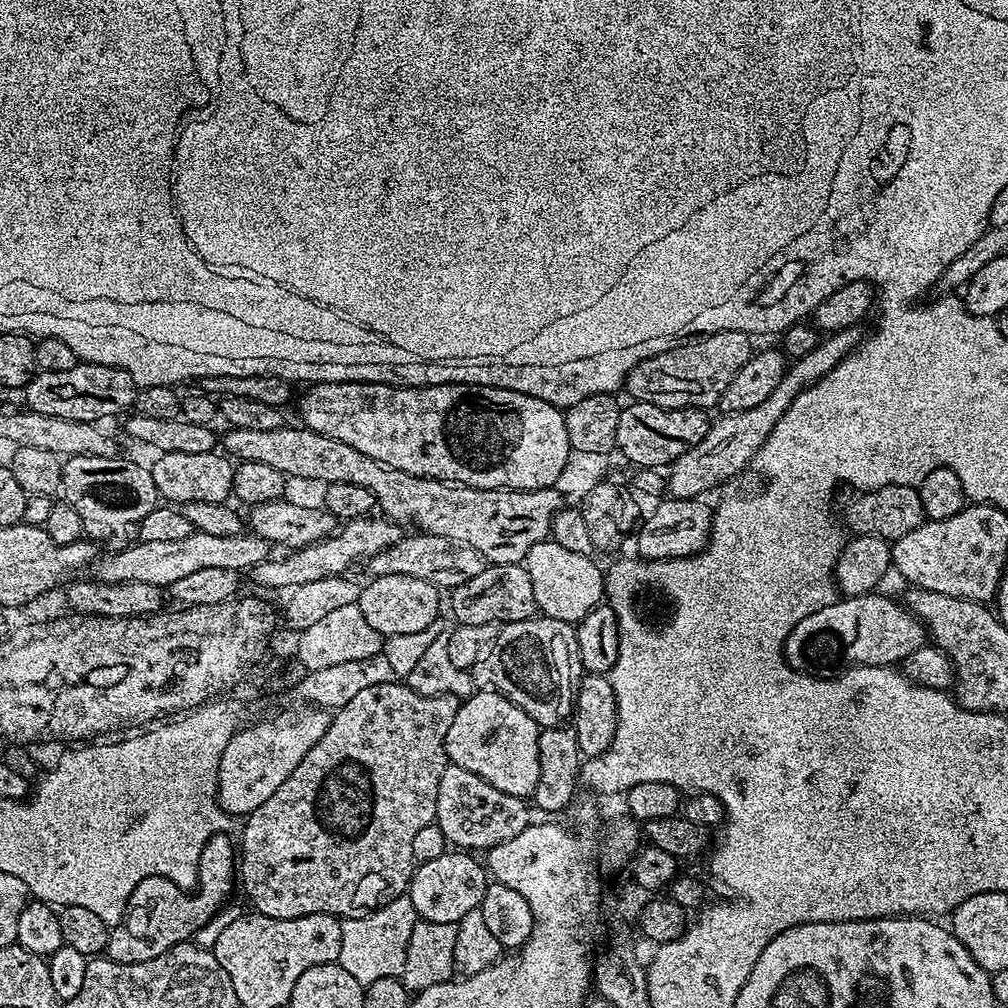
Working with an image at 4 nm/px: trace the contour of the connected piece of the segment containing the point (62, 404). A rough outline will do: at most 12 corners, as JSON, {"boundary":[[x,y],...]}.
{"boundary":[[126,370],[37,371],[30,412],[104,422],[135,405]]}

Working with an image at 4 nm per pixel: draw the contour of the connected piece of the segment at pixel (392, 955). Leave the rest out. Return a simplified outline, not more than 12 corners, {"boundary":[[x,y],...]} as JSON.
{"boundary":[[406,894],[344,920],[339,964],[362,986],[400,978],[417,921]]}

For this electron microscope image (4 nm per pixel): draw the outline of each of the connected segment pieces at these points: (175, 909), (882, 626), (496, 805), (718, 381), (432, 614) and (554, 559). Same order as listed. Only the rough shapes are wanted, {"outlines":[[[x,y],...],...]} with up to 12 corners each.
{"outlines":[[[228,834],[200,848],[193,892],[132,888],[107,959],[137,964],[191,941],[237,883]],[[879,591],[837,598],[784,640],[804,676],[900,666],[926,629]],[[448,763],[435,824],[487,850],[530,823],[525,797]],[[708,332],[638,362],[631,399],[715,409],[753,337]],[[406,574],[360,589],[364,618],[385,638],[437,623],[441,589]],[[554,539],[522,561],[537,609],[577,625],[605,599],[593,557]]]}

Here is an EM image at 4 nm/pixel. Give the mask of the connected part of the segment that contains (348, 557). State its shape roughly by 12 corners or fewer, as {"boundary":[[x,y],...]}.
{"boundary":[[349,520],[324,540],[250,569],[293,590],[394,546],[401,525]]}

